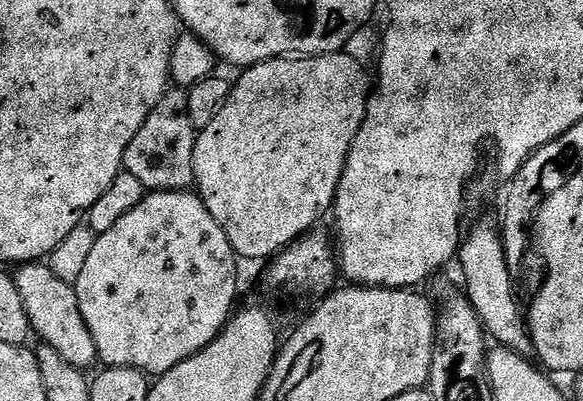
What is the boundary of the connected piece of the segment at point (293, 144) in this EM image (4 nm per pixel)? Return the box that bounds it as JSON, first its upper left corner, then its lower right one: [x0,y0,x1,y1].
[194,51,370,261]

